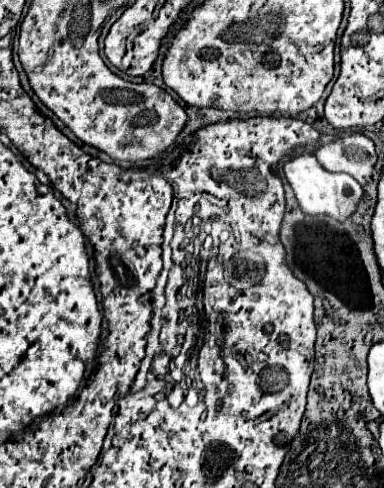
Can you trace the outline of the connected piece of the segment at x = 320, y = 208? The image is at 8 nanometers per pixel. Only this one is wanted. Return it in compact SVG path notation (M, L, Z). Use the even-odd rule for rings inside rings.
M301 154L301 156L293 156L285 162L283 166L285 170L285 178L289 180L295 196L297 196L297 202L301 206L301 210L305 214L311 214L311 216L331 216L339 222L345 222L345 218L351 218L351 214L357 210L361 198L363 198L363 188L361 184L347 176L347 174L333 174L333 172L327 172L313 154Z

